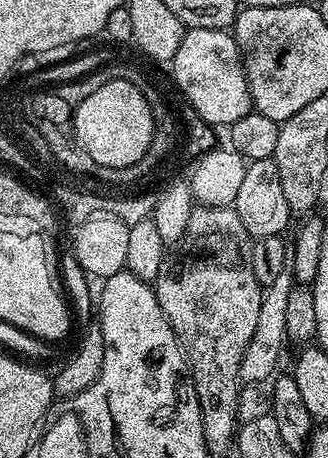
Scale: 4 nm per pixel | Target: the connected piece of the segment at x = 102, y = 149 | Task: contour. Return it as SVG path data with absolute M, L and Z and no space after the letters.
M126 79L109 81L107 85L103 85L85 100L74 104L73 124L77 127L78 137L83 139L83 144L91 150L91 156L99 163L118 165L131 162L132 157L142 157L144 152L151 148L153 124L149 101L141 102L138 89L130 86Z

